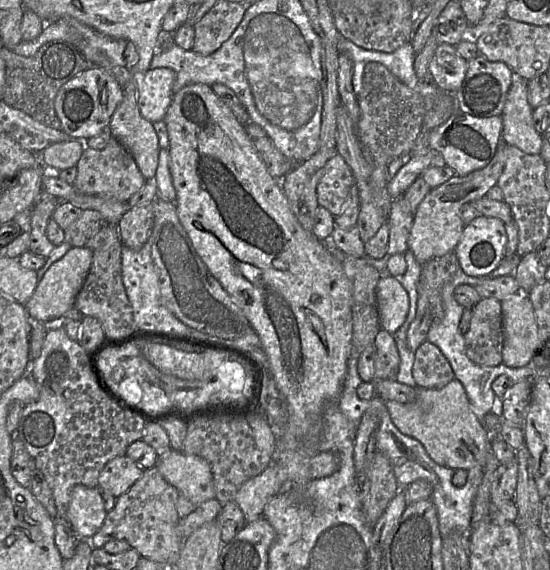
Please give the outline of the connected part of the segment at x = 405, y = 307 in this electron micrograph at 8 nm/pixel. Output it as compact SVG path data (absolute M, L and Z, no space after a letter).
M383 277L376 288L381 329L394 334L405 322L409 308L409 295L397 278Z

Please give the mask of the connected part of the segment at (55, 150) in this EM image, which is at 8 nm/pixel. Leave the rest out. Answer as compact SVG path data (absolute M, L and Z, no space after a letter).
M72 139L54 143L42 150L41 163L49 170L60 172L77 166L86 146L86 139Z

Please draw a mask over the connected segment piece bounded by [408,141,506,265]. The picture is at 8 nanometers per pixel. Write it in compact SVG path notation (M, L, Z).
M501 141L487 166L466 176L455 175L428 193L414 214L414 222L408 240L409 250L413 252L420 264L424 265L431 259L454 251L465 228L461 217L462 207L486 196L487 192L497 184L504 170L505 161L506 157Z

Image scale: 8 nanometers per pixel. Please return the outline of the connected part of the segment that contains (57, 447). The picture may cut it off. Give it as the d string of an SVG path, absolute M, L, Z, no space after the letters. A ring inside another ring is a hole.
M64 327L48 331L39 356L31 361L30 375L39 387L39 397L23 405L15 436L20 437L33 460L34 468L43 474L51 488L58 516L67 519L73 487L77 484L98 487L99 475L106 463L125 455L127 448L142 438L146 420L109 393L99 377L93 357L78 341L68 336Z

